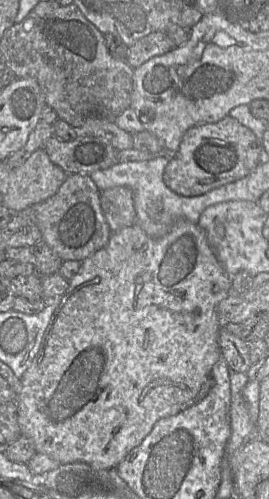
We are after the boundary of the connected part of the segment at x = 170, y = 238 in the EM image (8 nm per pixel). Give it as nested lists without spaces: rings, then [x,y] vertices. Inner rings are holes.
[[[179,219],[166,235],[157,239],[148,236],[136,224],[113,232],[103,248],[81,262],[79,271],[69,280],[68,288],[63,295],[46,298],[47,305],[54,304],[57,307],[46,328],[38,354],[21,377],[18,405],[21,436],[29,438],[34,443],[37,453],[46,454],[60,465],[86,462],[95,468],[116,468],[133,448],[141,444],[158,420],[176,415],[193,404],[192,400],[196,398],[202,384],[211,374],[213,365],[221,357],[221,324],[216,308],[229,295],[231,286],[232,277],[218,261],[204,230],[197,223]]]

